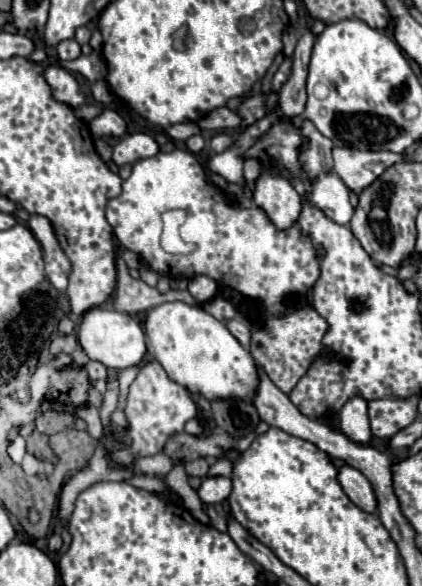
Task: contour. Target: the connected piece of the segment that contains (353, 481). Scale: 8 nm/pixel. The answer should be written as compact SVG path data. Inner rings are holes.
M341 465L339 473L337 473L337 481L341 485L341 489L345 491L345 495L363 511L373 513L377 507L377 499L373 495L373 487L371 483L365 479L365 475L357 469L353 469L351 465Z

